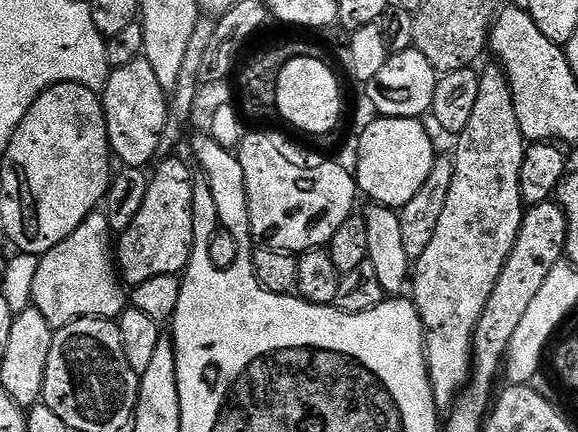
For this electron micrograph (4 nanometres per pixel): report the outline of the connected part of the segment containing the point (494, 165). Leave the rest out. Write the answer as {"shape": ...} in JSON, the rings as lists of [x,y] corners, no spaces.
{"shape":[[[492,64],[486,70],[480,71],[479,96],[475,100],[475,108],[471,112],[471,120],[467,120],[467,128],[456,135],[457,154],[452,155],[455,176],[451,180],[451,192],[447,192],[447,204],[443,204],[443,216],[439,216],[439,225],[435,228],[435,236],[431,236],[431,244],[427,244],[427,249],[423,256],[415,259],[415,269],[411,274],[411,301],[417,308],[417,314],[421,317],[421,329],[425,331],[425,363],[429,369],[429,383],[433,389],[433,400],[438,407],[452,407],[456,397],[465,389],[469,381],[469,367],[471,365],[471,355],[473,353],[473,333],[479,324],[479,318],[483,316],[483,310],[487,308],[487,300],[491,300],[491,292],[495,292],[495,284],[503,272],[503,266],[507,264],[507,258],[511,256],[511,248],[515,248],[515,240],[519,236],[521,221],[526,212],[526,207],[521,200],[521,185],[519,184],[519,172],[523,168],[523,156],[527,145],[523,132],[519,128],[519,120],[515,116],[515,104],[513,103],[513,90],[509,87],[508,80],[505,79],[505,72],[500,65]]]}

